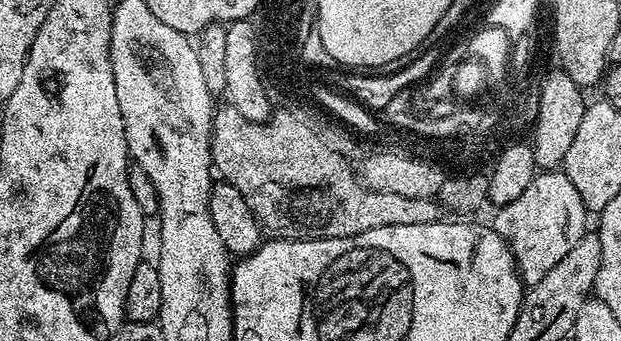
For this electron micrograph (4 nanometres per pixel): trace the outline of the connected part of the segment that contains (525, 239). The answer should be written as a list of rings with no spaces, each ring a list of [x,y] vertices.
[[[560,169],[538,173],[531,184],[511,204],[500,207],[491,219],[497,234],[507,243],[513,259],[517,261],[517,273],[526,287],[534,286],[587,232],[587,211],[575,184],[571,184]]]

